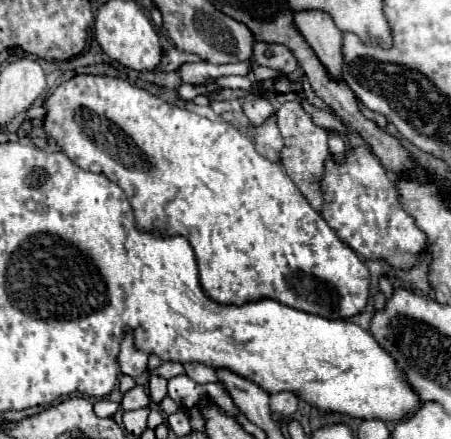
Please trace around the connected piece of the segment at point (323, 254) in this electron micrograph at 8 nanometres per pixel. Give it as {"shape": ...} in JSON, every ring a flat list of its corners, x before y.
{"shape":[[77,75,59,85,45,105,47,135,75,165,103,173,117,183,133,205,141,229,155,227,169,235,181,235,191,243,207,297,223,305,275,299,305,313,343,321,365,311,371,275,363,259,307,203,305,195,283,171,283,165,259,155,251,139,229,123,199,117,133,87,121,77]]}

